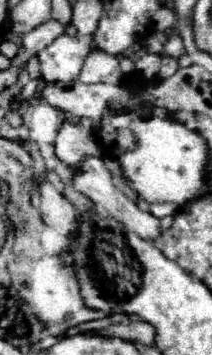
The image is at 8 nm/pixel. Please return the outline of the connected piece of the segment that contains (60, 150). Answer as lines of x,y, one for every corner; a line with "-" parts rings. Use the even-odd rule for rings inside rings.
64,122
58,136
56,136
56,156
62,160
66,166
76,168
86,156
92,156
100,152
96,140
92,140
82,126

